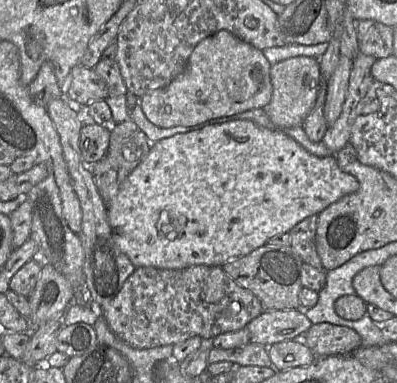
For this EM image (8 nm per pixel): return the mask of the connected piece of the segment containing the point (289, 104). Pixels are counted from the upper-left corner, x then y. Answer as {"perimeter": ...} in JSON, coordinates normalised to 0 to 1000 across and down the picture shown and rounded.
{"perimeter":[[[746,146],[698,162],[680,183],[688,243],[683,264],[662,282],[680,316],[703,337],[761,329],[768,308],[788,285],[801,251],[809,188],[804,159],[778,146]]]}

